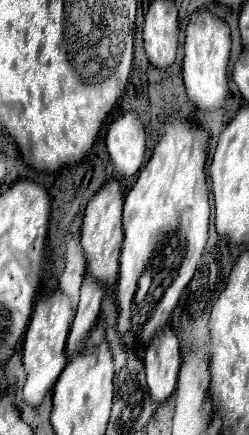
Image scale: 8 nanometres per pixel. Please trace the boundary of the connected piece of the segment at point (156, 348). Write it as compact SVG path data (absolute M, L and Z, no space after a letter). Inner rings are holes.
M165 328L155 336L155 340L145 350L145 372L151 398L157 404L163 404L177 388L177 376L181 368L181 350L179 340Z

